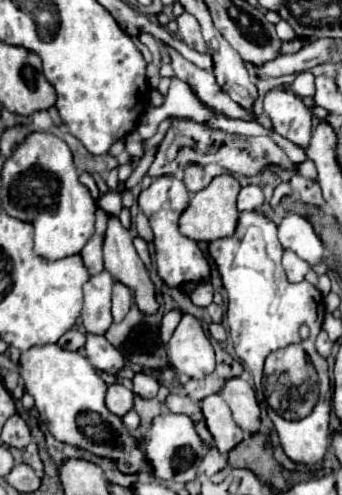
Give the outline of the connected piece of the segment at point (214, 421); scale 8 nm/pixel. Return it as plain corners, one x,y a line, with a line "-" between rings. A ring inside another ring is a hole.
212,394
202,400
202,412
206,418
206,426
214,438
216,448
220,454
228,454
236,444
242,442
244,432
240,426
230,418
230,408
222,400
220,394

